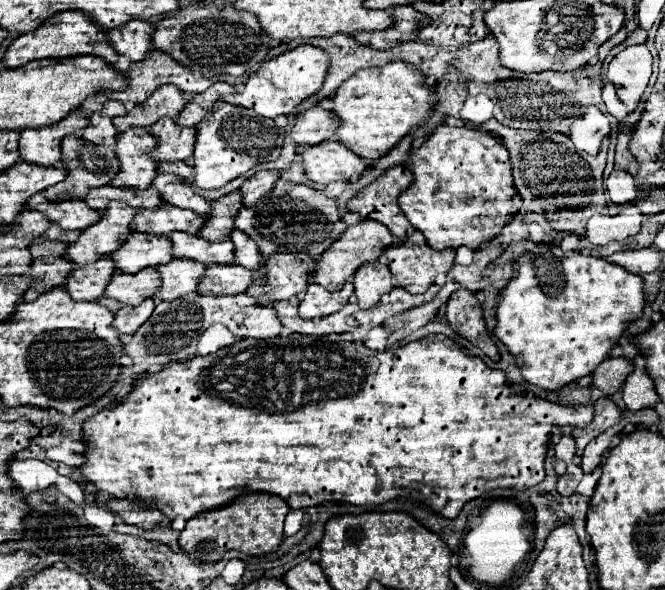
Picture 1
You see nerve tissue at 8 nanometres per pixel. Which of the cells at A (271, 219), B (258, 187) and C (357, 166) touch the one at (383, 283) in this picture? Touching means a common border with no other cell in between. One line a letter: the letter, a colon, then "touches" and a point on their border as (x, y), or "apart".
A: apart
B: apart
C: apart

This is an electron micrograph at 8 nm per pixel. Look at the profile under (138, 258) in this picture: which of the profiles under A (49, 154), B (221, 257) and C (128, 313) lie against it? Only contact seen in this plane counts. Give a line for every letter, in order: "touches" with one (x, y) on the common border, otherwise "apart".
A: apart
B: touches (172, 245)
C: apart

